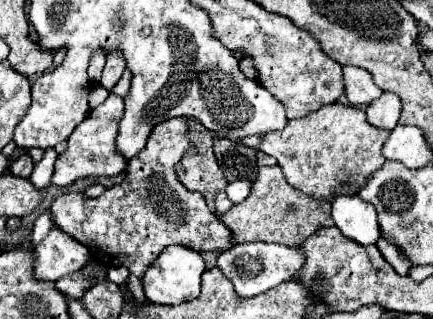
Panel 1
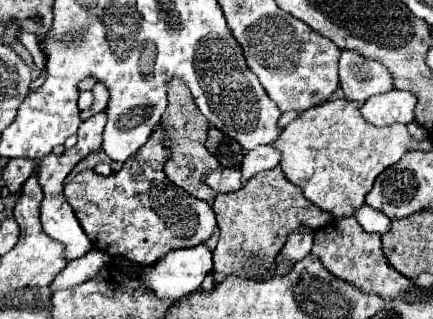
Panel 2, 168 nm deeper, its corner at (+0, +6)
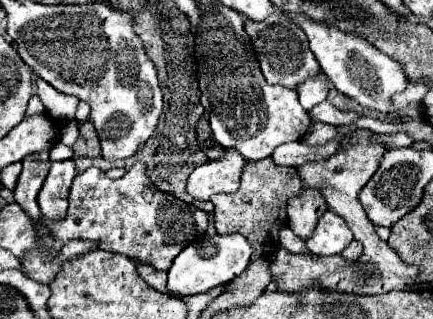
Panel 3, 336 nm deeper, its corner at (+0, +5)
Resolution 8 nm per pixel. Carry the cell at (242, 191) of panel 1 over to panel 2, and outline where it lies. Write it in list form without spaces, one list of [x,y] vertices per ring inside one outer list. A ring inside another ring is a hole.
[[[257,146],[255,150],[247,152],[247,156],[241,164],[241,174],[243,174],[241,180],[247,182],[255,174],[275,168],[279,164],[279,158],[281,158],[281,154],[273,146]]]

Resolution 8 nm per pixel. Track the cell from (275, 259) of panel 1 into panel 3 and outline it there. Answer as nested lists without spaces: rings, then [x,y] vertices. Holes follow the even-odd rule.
[[[307,187],[301,191],[301,195],[295,195],[287,203],[288,226],[301,239],[307,239],[315,231],[315,225],[325,211],[327,211],[327,203],[323,199],[323,193]]]

